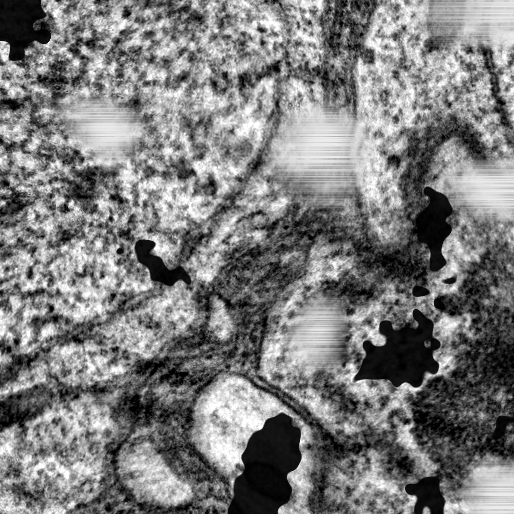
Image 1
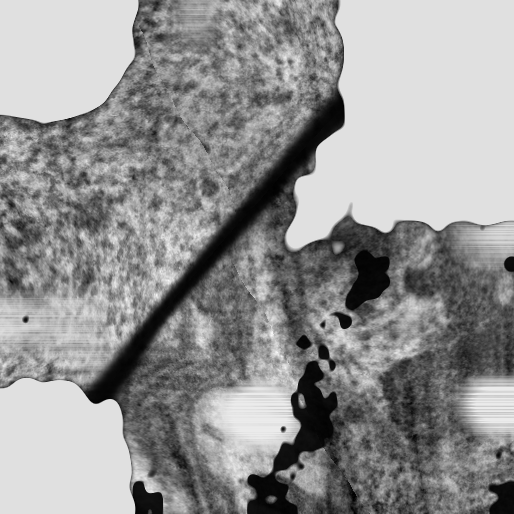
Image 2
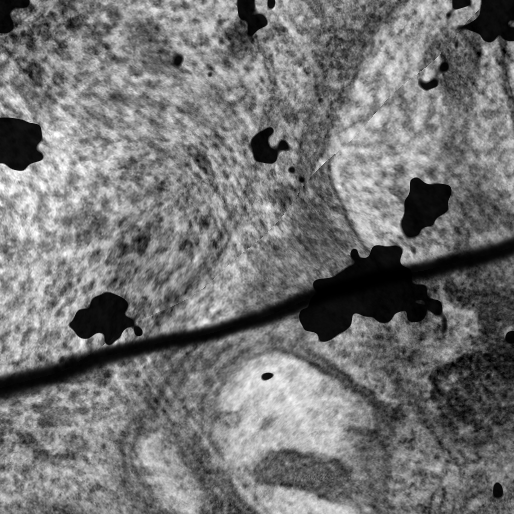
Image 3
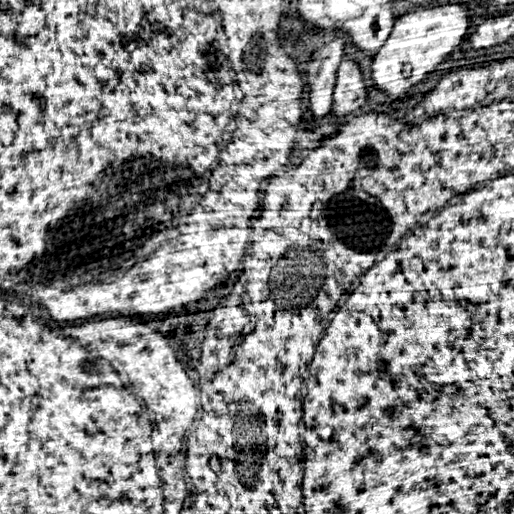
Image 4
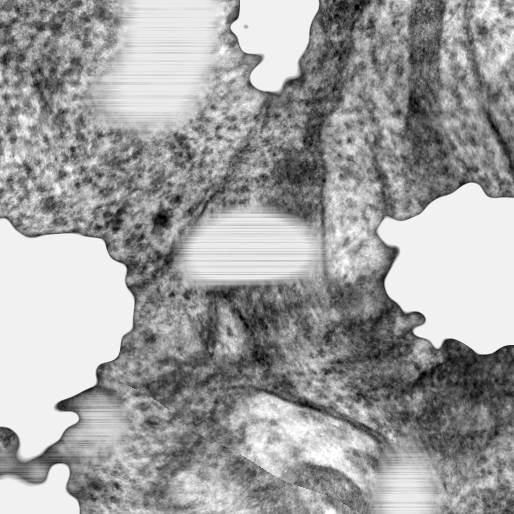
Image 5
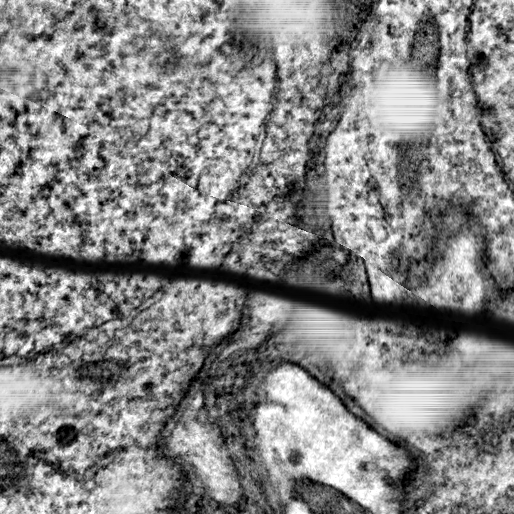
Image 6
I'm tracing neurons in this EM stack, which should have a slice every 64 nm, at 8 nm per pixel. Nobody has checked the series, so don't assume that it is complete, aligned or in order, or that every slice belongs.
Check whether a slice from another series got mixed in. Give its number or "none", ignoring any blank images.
4

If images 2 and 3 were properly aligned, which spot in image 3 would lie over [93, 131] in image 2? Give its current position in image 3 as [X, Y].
[59, 123]

